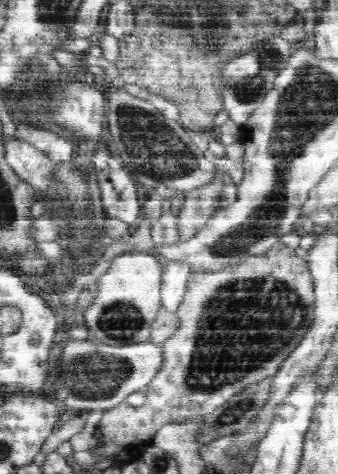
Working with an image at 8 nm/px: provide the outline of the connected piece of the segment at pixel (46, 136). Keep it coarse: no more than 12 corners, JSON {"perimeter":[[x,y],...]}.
{"perimeter":[[17,122],[16,137],[65,160],[77,152],[67,136]]}

